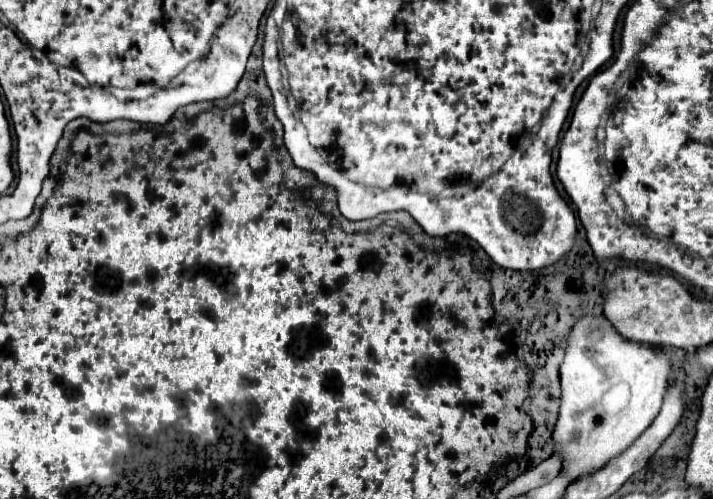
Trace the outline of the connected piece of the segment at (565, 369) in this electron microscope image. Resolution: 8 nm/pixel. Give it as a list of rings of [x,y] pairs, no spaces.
[[[585,316],[573,326],[561,364],[563,402],[551,434],[553,456],[561,458],[569,482],[603,468],[647,430],[661,410],[669,370],[665,352],[623,338],[605,316]]]

